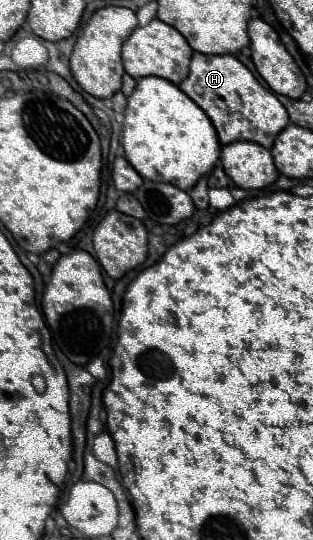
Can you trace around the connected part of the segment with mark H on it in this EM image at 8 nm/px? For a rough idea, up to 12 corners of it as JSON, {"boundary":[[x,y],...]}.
{"boundary":[[193,53],[179,85],[221,145],[267,149],[289,125],[233,55]]}

